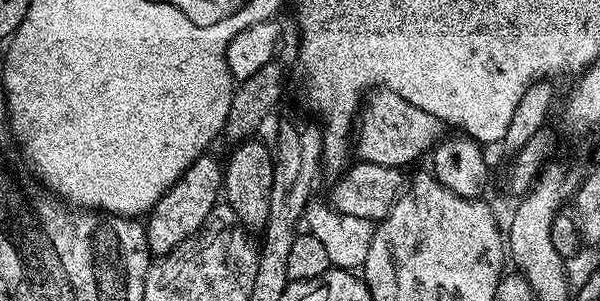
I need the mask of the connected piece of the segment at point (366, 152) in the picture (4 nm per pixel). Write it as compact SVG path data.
M375 89L362 104L353 147L359 150L358 158L362 162L407 169L414 159L421 158L423 154L424 158L444 135L445 124L443 120L433 117L433 113L425 113L425 109L421 109L418 103L405 101L405 97L397 93Z

